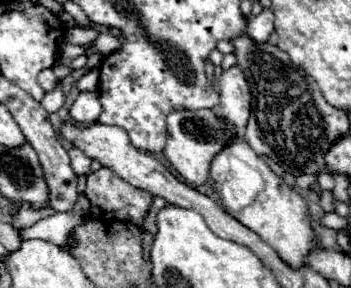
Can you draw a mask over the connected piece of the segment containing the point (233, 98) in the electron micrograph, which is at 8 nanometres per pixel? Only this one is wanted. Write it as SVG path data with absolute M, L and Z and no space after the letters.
M237 66L223 70L219 78L219 94L221 94L221 114L223 118L231 120L239 132L247 126L251 114L251 94L243 72Z

